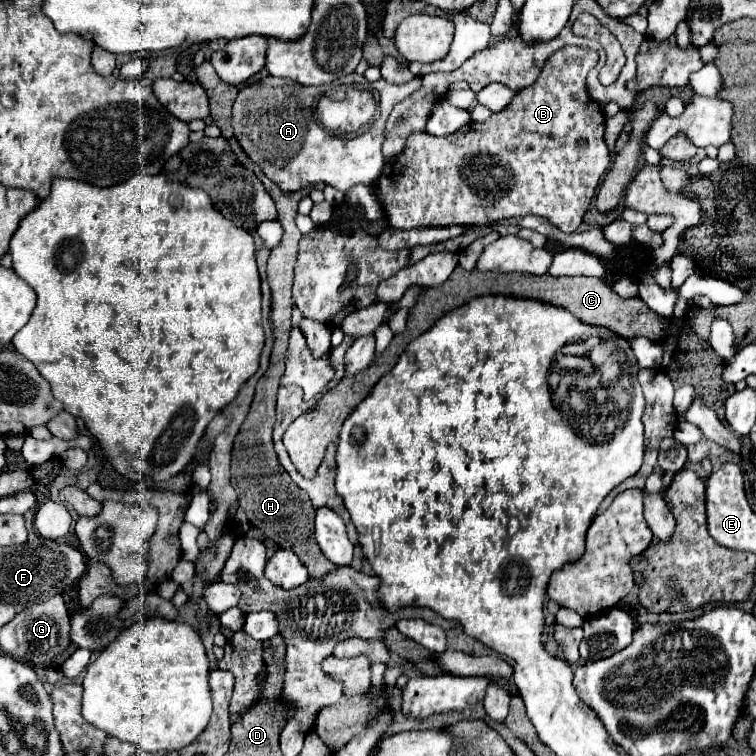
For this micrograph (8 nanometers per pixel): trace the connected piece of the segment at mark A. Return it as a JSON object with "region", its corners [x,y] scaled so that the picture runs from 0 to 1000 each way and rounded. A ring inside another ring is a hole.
{"region":[[[354,99],[315,123],[315,131],[307,144],[307,168],[320,197],[336,210],[336,216],[349,224],[352,234],[373,253],[397,253],[405,245],[426,239],[458,255],[468,245],[497,242],[508,224],[508,210],[503,200],[508,163],[519,142],[529,136],[537,126],[553,120],[556,112],[556,102],[548,102],[542,110],[534,112],[516,112],[508,104],[497,107],[489,115],[500,123],[503,155],[489,168],[489,173],[468,181],[439,181],[418,165],[410,147],[415,139],[418,115],[402,115],[389,107]]]}

